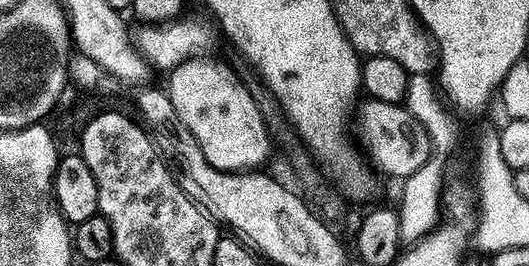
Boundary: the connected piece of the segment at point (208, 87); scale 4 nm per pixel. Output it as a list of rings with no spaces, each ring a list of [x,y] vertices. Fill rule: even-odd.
[[[212,56],[191,58],[178,64],[168,75],[166,89],[170,96],[170,104],[174,104],[174,112],[178,120],[194,136],[198,148],[219,170],[234,170],[237,172],[252,172],[268,158],[268,153],[274,150],[274,143],[269,138],[267,126],[262,120],[258,104],[248,91],[247,85],[224,62],[215,62]]]

